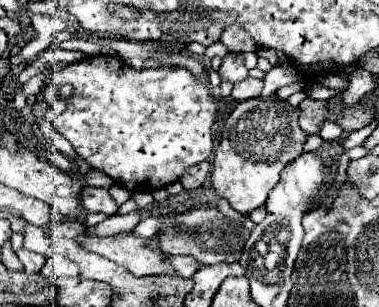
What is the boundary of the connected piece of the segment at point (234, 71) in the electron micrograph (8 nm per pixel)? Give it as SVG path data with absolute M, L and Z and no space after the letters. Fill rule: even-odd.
M234 52L226 54L224 60L222 60L222 66L220 66L218 74L220 74L220 78L230 80L234 84L240 82L240 80L244 80L248 76L248 70L244 66L244 56L242 54L234 54Z

